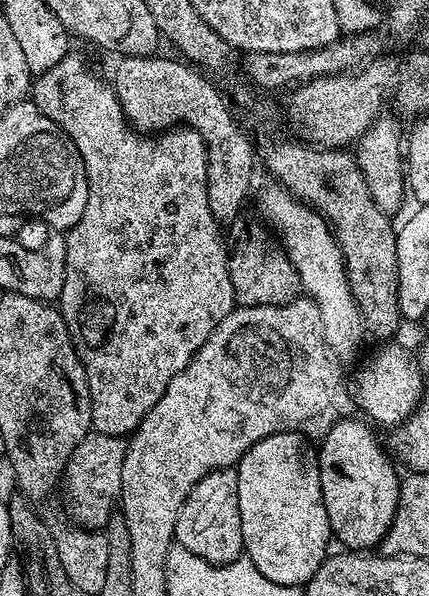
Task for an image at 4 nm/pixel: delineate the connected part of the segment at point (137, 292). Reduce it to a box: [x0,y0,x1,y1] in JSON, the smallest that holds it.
[31,52,235,438]

